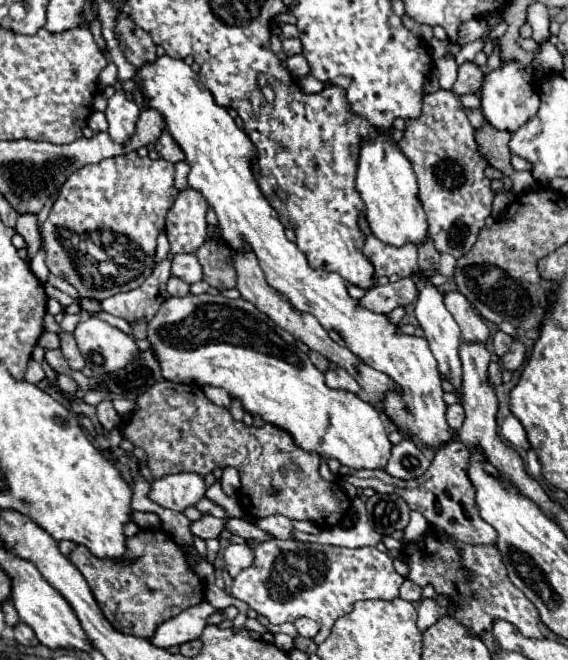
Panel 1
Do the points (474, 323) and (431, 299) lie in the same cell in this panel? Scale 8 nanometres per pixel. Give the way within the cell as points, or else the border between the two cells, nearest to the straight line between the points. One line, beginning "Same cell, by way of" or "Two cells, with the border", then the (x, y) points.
Two cells, with the border (443, 291), (445, 307), (449, 310), (449, 313), (453, 315), (453, 319), (455, 319), (457, 325), (459, 325), (462, 340)

